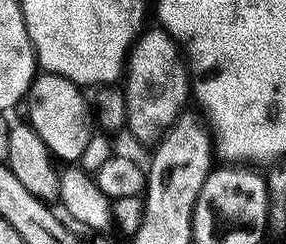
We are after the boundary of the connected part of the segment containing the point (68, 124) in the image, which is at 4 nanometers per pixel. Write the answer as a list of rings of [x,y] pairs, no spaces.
[[[38,73],[34,76],[34,83],[30,87],[28,96],[28,104],[30,103],[28,122],[31,127],[36,129],[36,133],[40,133],[40,141],[44,141],[44,145],[48,145],[48,149],[55,160],[78,161],[84,153],[84,149],[87,148],[89,139],[96,134],[96,120],[92,114],[92,103],[89,98],[86,100],[86,95],[87,92],[78,84],[59,75]]]

